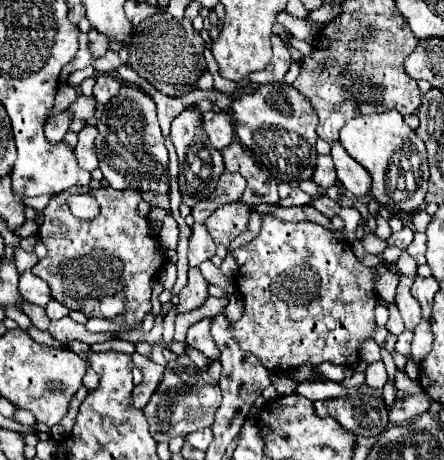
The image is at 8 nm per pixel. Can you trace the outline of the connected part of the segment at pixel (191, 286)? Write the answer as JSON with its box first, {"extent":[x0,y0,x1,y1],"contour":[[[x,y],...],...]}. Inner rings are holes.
{"extent":[170,267,208,315],"contour":[[[190,267],[190,269],[188,269],[188,283],[186,283],[186,287],[178,293],[180,303],[178,303],[178,307],[176,307],[170,315],[176,315],[176,313],[182,313],[182,311],[190,311],[190,309],[200,307],[200,305],[206,301],[206,297],[208,297],[206,285],[208,285],[208,283],[204,281],[200,269],[198,269],[198,267]]]}

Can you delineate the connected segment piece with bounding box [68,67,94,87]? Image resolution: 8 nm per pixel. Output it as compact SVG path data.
M86 67L86 69L74 71L74 73L68 77L68 85L70 85L70 87L78 87L86 77L92 77L92 75L94 75L94 67Z

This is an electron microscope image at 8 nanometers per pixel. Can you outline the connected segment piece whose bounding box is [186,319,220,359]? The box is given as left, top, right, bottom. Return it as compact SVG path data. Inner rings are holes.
M202 319L202 321L194 323L194 325L190 325L190 329L186 333L186 341L188 341L190 347L198 349L206 357L218 359L220 351L216 351L216 343L212 343L210 327L212 327L212 319Z

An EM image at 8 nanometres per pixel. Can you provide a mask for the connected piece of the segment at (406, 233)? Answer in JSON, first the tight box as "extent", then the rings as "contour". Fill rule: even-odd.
{"extent":[386,227,414,249],"contour":[[[404,227],[402,231],[398,231],[398,233],[392,233],[392,237],[387,239],[386,242],[388,246],[394,245],[394,247],[398,247],[398,249],[406,249],[408,245],[410,245],[410,241],[414,239],[414,231],[412,229],[408,229],[408,227]]]}

